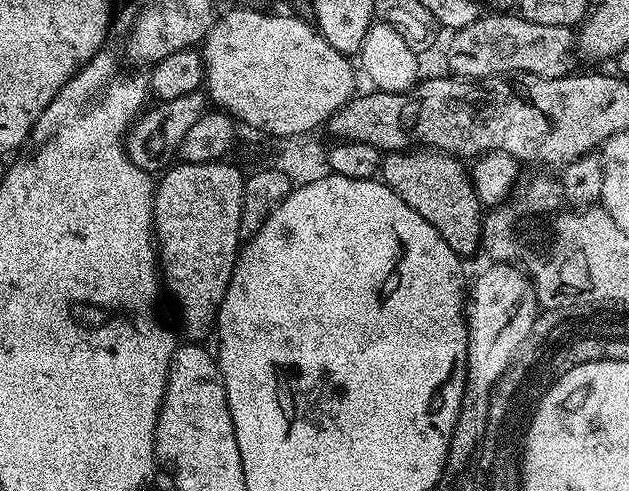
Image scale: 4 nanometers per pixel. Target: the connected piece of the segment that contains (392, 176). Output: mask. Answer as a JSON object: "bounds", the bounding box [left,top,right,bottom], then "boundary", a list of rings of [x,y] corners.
{"bounds":[381,149,481,257],"boundary":[[[408,149],[392,151],[384,154],[381,159],[381,179],[388,187],[409,205],[409,209],[417,209],[441,237],[445,237],[445,245],[453,249],[461,257],[468,257],[481,247],[481,204],[477,193],[471,184],[471,177],[466,166],[462,167],[460,160],[454,155],[447,155],[443,151],[430,149]]]}

